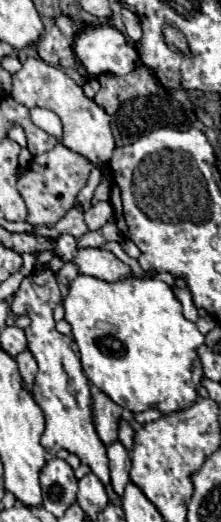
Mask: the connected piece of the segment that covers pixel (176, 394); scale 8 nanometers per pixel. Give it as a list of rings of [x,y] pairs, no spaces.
[[[78,275],[64,297],[64,309],[64,319],[72,325],[72,333],[80,349],[84,373],[116,405],[132,413],[158,409],[168,415],[196,403],[198,387],[204,377],[198,357],[198,347],[204,343],[204,335],[198,331],[196,323],[182,315],[182,305],[174,297],[170,285],[158,279],[124,279],[118,283],[104,283],[94,277]]]

